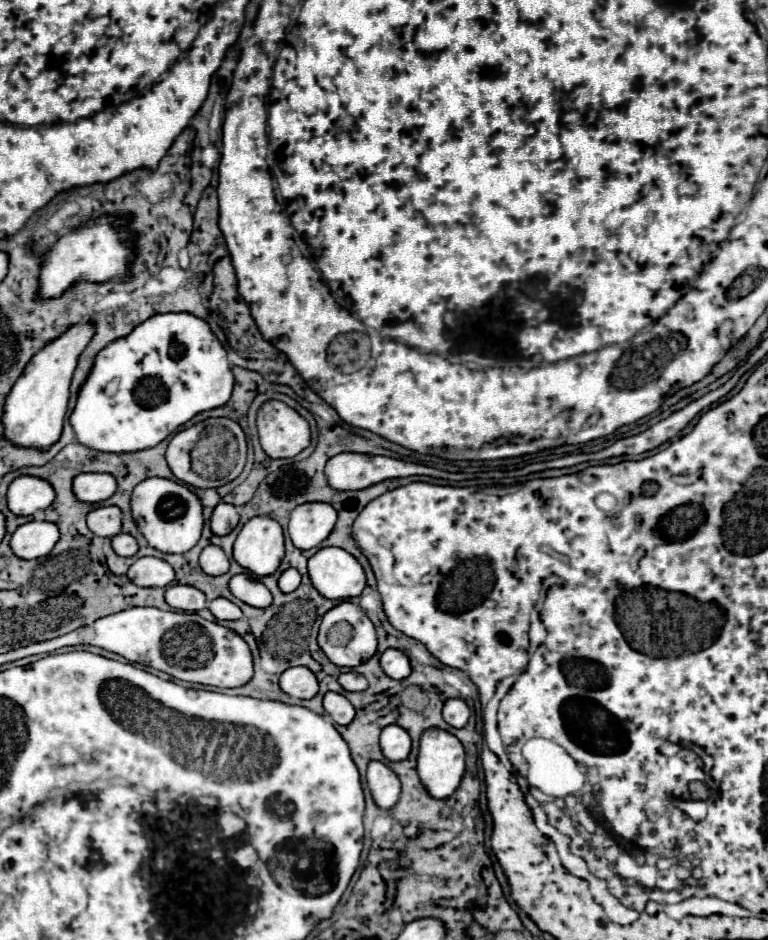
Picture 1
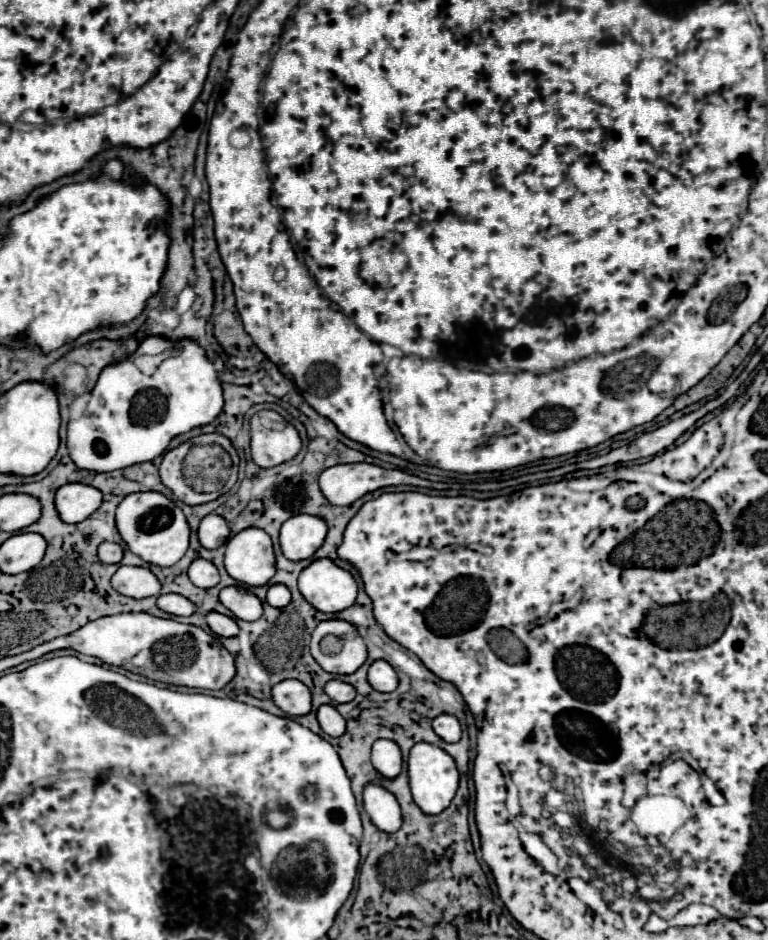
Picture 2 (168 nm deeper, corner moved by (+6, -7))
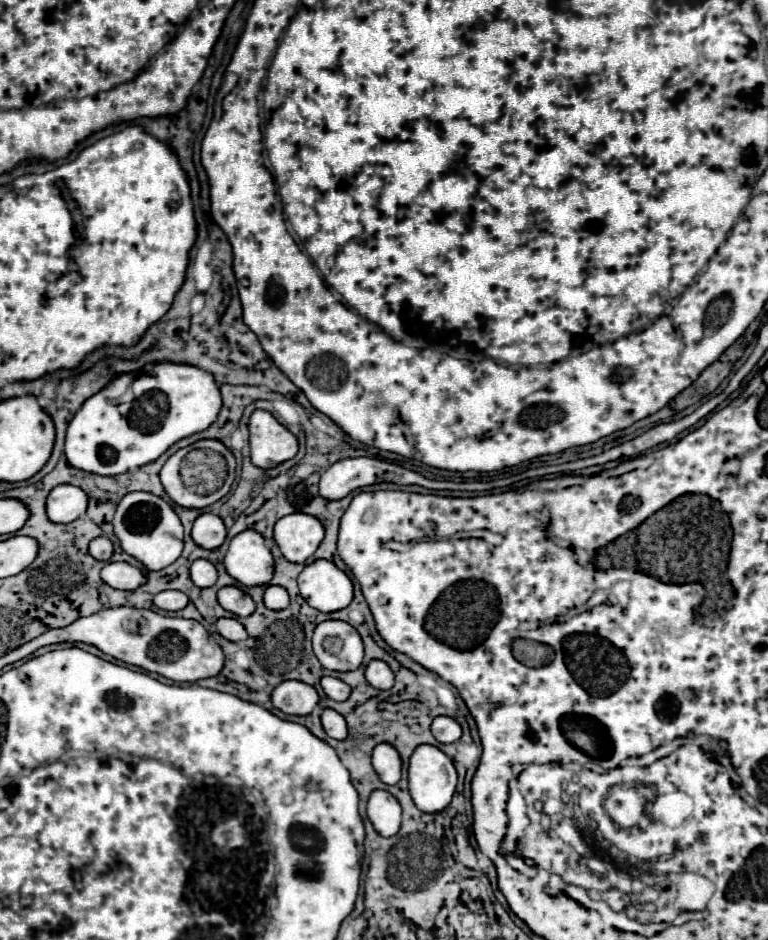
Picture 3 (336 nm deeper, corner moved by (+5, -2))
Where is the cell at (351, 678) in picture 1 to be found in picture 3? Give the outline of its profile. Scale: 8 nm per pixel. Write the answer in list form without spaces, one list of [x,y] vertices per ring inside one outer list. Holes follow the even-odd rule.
[[[325,676],[321,680],[321,686],[325,690],[325,694],[331,698],[331,700],[337,700],[337,702],[345,702],[349,696],[351,696],[351,686],[345,684],[343,680],[339,678],[331,678],[331,676]]]

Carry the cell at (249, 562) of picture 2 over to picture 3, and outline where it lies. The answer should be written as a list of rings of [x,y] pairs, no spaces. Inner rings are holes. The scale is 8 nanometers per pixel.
[[[245,530],[231,540],[225,568],[245,586],[267,586],[273,578],[273,554],[259,532]]]

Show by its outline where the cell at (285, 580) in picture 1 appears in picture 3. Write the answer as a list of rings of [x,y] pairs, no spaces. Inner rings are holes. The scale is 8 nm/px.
[[[267,586],[263,602],[271,610],[283,610],[289,604],[289,594],[287,594],[287,590],[283,586]]]

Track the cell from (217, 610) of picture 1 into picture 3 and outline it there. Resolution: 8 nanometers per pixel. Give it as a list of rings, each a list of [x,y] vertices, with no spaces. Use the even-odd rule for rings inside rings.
[[[219,618],[217,624],[215,624],[215,628],[217,628],[217,632],[219,632],[223,638],[227,638],[227,640],[231,640],[231,642],[241,642],[241,640],[247,638],[245,628],[243,628],[235,618]]]

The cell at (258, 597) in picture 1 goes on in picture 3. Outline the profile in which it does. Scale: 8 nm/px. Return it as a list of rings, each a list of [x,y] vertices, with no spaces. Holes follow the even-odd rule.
[[[237,586],[221,588],[219,594],[217,594],[217,600],[225,610],[229,610],[229,612],[233,612],[237,616],[249,616],[249,614],[255,612],[253,598],[249,594],[245,594],[245,592],[241,592]]]

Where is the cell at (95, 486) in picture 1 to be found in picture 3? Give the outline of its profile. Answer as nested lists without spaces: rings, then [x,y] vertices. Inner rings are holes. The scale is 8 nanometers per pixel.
[[[61,484],[47,496],[47,516],[51,522],[67,524],[81,518],[87,510],[89,496],[73,484]]]

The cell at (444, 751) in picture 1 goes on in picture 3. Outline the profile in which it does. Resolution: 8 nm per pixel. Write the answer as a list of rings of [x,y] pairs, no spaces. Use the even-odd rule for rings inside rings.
[[[421,744],[419,748],[413,750],[411,762],[409,762],[409,792],[415,802],[415,806],[421,812],[441,812],[443,808],[449,806],[457,786],[457,770],[453,766],[453,760],[443,754],[437,746],[431,744]]]

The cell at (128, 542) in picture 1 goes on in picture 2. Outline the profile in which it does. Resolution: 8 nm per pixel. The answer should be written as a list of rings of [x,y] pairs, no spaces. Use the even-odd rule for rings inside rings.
[[[104,541],[100,547],[98,547],[98,559],[102,563],[120,563],[122,559],[122,547],[118,543],[110,543],[110,541]]]

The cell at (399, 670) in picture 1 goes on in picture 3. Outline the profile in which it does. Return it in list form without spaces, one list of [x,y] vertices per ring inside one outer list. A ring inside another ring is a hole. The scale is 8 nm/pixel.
[[[371,660],[365,670],[365,678],[377,690],[389,690],[395,684],[395,676],[393,676],[391,668],[387,666],[387,662],[383,662],[383,660]]]

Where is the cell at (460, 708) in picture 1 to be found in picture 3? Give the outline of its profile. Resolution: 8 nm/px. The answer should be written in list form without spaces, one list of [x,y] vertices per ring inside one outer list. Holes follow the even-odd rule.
[[[437,716],[431,724],[431,732],[443,744],[451,744],[451,742],[457,742],[461,738],[459,722],[449,718],[449,716]]]

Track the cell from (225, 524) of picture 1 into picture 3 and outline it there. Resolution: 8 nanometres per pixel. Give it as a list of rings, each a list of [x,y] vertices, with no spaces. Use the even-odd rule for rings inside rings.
[[[205,512],[201,514],[195,524],[193,524],[193,540],[201,546],[201,548],[207,548],[207,550],[213,550],[213,548],[219,548],[225,540],[225,534],[227,534],[227,528],[223,524],[223,520],[213,514],[213,512]]]

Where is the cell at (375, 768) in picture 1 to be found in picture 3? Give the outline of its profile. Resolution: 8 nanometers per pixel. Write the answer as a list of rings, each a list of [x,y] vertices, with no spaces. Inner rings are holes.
[[[373,790],[367,802],[367,816],[381,836],[393,836],[401,826],[401,804],[387,790]]]

